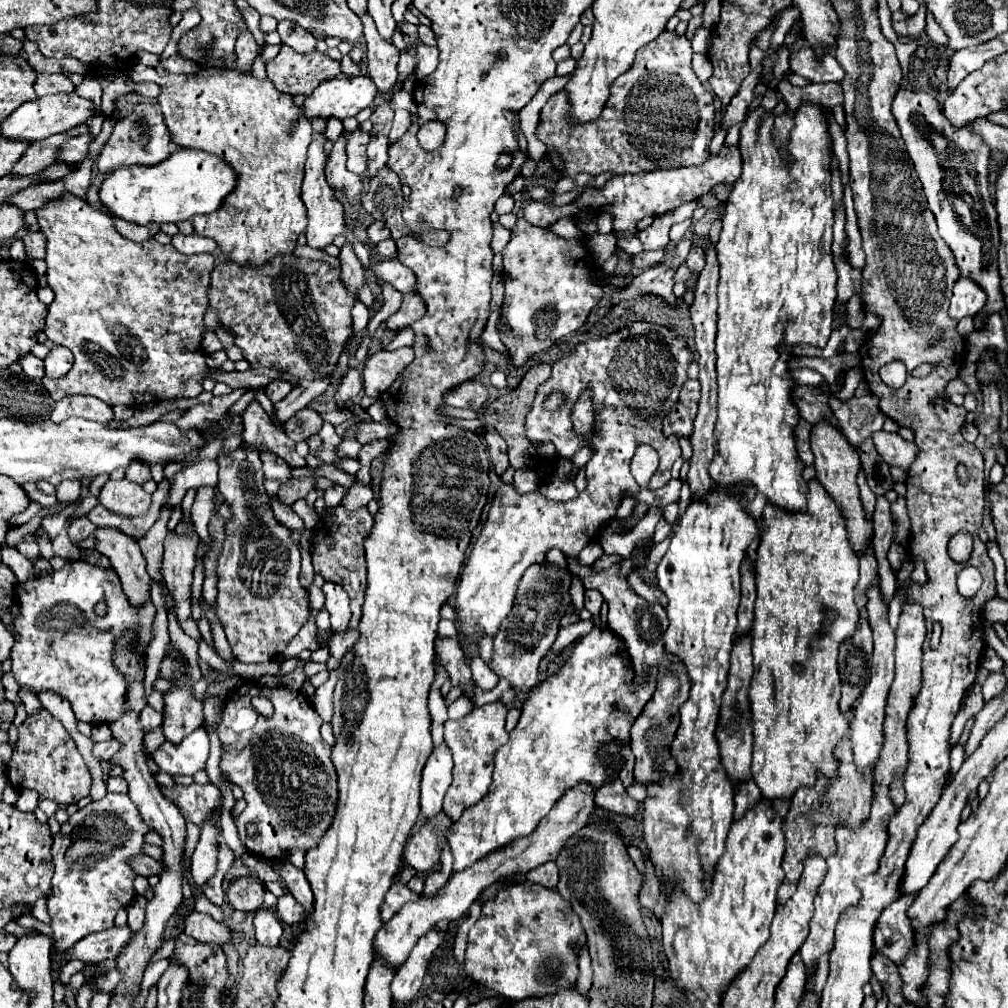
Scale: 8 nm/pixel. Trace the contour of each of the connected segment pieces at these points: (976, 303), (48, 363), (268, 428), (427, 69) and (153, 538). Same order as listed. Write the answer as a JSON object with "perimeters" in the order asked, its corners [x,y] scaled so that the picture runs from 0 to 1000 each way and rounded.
{"perimeters":[[[[952,276],[946,284],[940,312],[946,317],[954,317],[958,313],[970,312],[970,308],[974,308],[976,302],[978,302],[978,292],[974,290],[974,286],[962,280],[962,276]]],[[[54,343],[44,355],[44,365],[48,375],[60,375],[71,363],[71,351],[63,343]]],[[[254,397],[244,405],[240,417],[242,417],[242,431],[240,431],[242,438],[254,444],[264,442],[266,446],[282,454],[290,464],[298,462],[298,458],[304,460],[304,456],[294,450],[292,438],[288,438],[288,435],[282,431],[280,425],[270,421],[268,413],[260,407],[260,403]]],[[[415,44],[413,46],[413,56],[415,56],[415,63],[413,63],[413,75],[421,77],[423,73],[431,71],[431,65],[435,65],[435,50],[423,44]]],[[[161,506],[155,520],[149,524],[149,530],[145,530],[145,534],[139,538],[139,546],[147,558],[147,569],[153,577],[159,575],[159,565],[157,565],[155,556],[161,556],[161,542],[163,542],[165,530],[167,530],[165,518],[167,518],[169,510],[171,510],[169,506]]]]}

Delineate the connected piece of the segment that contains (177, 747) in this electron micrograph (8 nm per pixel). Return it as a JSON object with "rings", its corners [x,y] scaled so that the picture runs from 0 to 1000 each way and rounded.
{"rings":[[[202,722],[192,724],[187,728],[179,738],[163,736],[157,744],[153,744],[151,754],[155,760],[167,768],[185,768],[190,770],[192,766],[200,764],[206,754],[206,728]]]}

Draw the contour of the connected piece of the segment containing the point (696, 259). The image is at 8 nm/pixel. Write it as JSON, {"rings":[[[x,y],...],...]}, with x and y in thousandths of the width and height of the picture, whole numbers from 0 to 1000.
{"rings":[[[687,244],[681,262],[683,262],[683,266],[685,266],[687,272],[694,272],[696,266],[698,266],[698,246],[694,246],[694,244]]]}

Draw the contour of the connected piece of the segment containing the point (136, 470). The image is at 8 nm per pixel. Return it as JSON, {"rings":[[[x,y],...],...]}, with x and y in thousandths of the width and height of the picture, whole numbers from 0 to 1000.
{"rings":[[[131,458],[125,466],[125,474],[133,480],[143,480],[149,476],[149,462],[143,458]]]}

